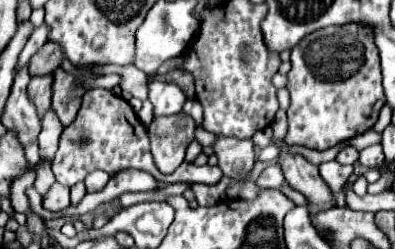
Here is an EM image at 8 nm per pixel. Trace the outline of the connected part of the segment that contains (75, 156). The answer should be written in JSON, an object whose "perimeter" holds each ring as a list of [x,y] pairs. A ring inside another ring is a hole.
{"perimeter":[[[93,89],[83,95],[77,119],[69,127],[65,127],[61,133],[57,157],[53,159],[51,169],[59,183],[70,186],[83,181],[89,173],[93,173],[97,169],[101,169],[109,175],[117,175],[123,169],[139,169],[139,171],[147,171],[155,179],[167,183],[189,182],[213,185],[223,177],[219,167],[209,167],[209,165],[199,167],[199,165],[187,161],[183,161],[169,175],[159,173],[153,163],[151,151],[149,151],[147,131],[145,131],[143,123],[139,121],[137,113],[123,97],[119,97],[107,89]]]}

